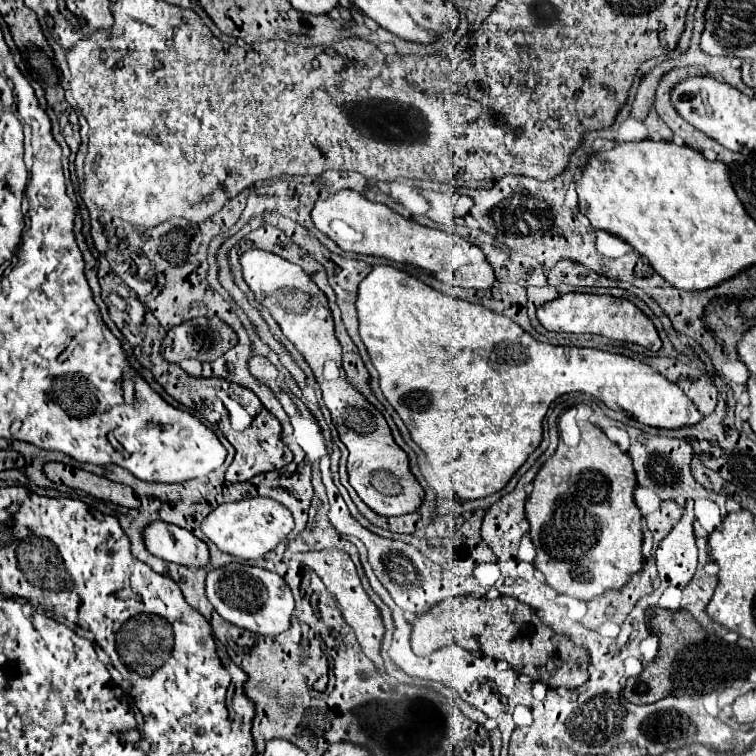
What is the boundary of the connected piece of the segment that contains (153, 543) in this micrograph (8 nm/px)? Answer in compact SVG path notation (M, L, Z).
M157 521L145 529L143 537L147 551L169 563L195 569L209 565L207 545L187 529L165 521Z

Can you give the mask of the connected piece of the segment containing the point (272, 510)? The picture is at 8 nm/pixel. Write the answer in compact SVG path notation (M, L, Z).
M265 497L245 499L237 503L225 503L219 505L215 511L211 511L205 521L201 523L201 531L223 551L233 557L239 557L243 561L257 561L265 557L269 551L273 551L291 531L295 523L291 513L281 507L281 503Z

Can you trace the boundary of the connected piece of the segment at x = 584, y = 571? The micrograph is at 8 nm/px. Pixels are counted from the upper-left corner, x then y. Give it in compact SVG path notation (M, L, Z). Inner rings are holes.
M587 403L577 405L577 423L581 429L581 441L577 447L559 445L557 451L543 463L533 479L533 493L525 505L525 517L531 525L529 537L537 549L535 567L545 575L549 587L557 593L591 601L601 597L607 589L623 587L633 573L643 565L641 555L641 513L633 501L633 489L637 485L635 471L627 453L623 453L607 435L589 421L591 407Z

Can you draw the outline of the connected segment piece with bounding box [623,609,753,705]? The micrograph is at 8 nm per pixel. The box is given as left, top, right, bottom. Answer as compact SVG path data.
M649 609L647 625L649 625L651 633L657 635L657 639L659 639L659 653L651 663L645 665L645 669L637 677L627 679L627 683L623 687L623 697L629 703L645 705L645 703L655 703L657 699L667 697L667 695L681 697L681 695L701 695L701 693L711 693L711 691L723 691L723 689L731 687L735 681L747 679L747 675L749 675L751 667L753 667L751 653L747 649L741 649L739 645L723 643L715 635L709 635L701 625L695 623L695 619L687 611Z

